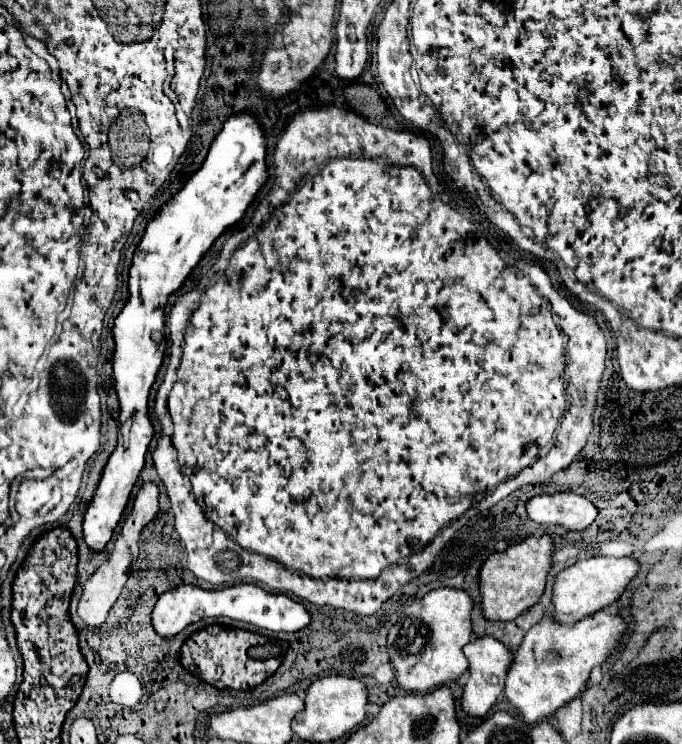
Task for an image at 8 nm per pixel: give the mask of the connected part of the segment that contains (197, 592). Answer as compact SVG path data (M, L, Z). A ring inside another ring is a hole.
M182 584L174 590L164 592L158 598L152 612L152 624L160 636L170 638L182 632L188 624L196 622L196 616L200 618L228 616L232 620L242 620L242 622L248 622L248 624L254 624L258 628L266 628L272 632L298 632L304 626L308 626L312 620L308 610L302 604L294 602L292 598L284 594L266 592L256 584L236 584L222 590L202 590L192 584Z

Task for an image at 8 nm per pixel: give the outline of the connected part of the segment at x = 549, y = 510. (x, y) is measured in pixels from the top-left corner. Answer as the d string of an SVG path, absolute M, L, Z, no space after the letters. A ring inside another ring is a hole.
M540 494L528 500L528 516L538 524L558 524L566 530L584 530L596 520L596 506L580 494Z

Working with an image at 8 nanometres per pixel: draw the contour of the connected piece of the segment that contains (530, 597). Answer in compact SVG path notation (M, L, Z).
M530 536L520 544L508 546L500 554L490 554L480 568L480 598L482 612L488 620L514 620L524 610L534 606L544 592L546 572L550 568L554 544L550 536Z

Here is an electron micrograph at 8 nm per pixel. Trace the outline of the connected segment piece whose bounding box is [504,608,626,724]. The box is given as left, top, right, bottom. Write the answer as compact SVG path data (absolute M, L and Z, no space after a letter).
M604 608L572 626L558 624L556 620L544 616L526 632L514 654L506 674L504 698L526 724L536 724L538 720L552 716L558 708L578 696L580 688L590 678L590 670L602 664L604 658L620 644L624 630L626 624L612 608Z

